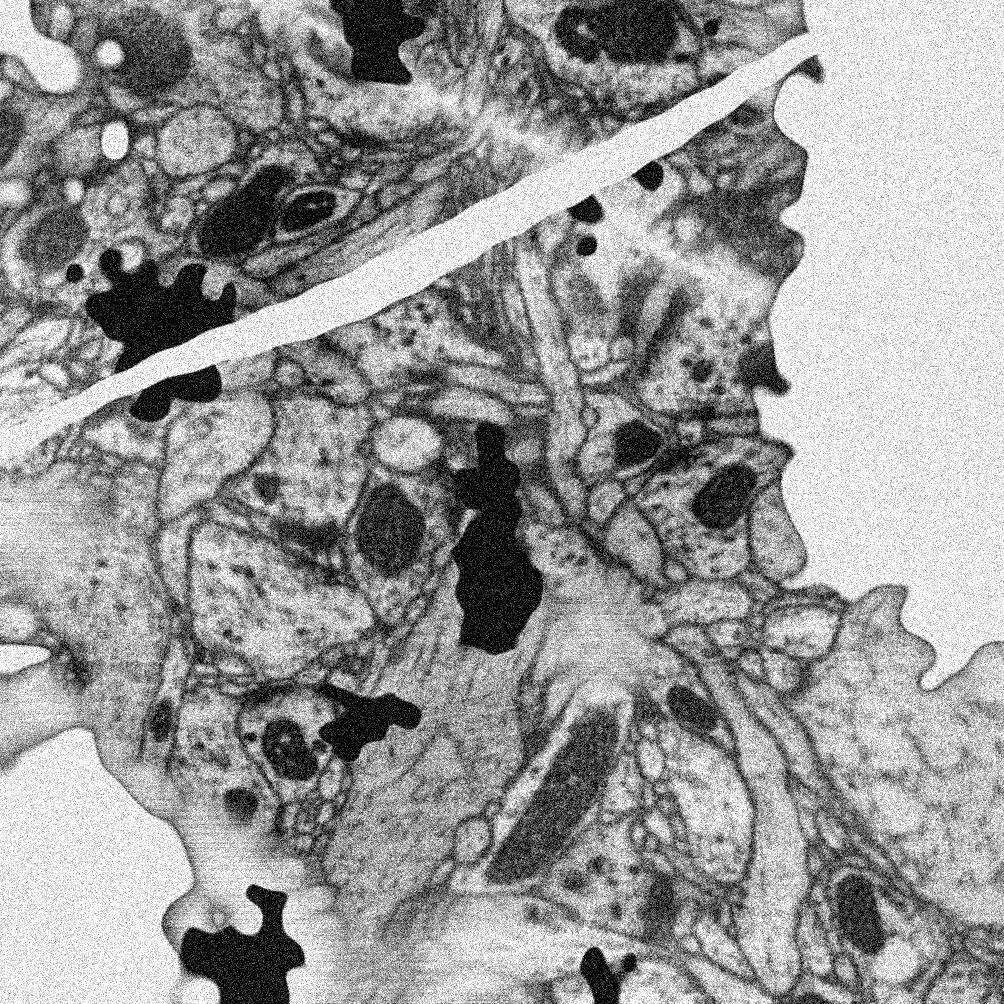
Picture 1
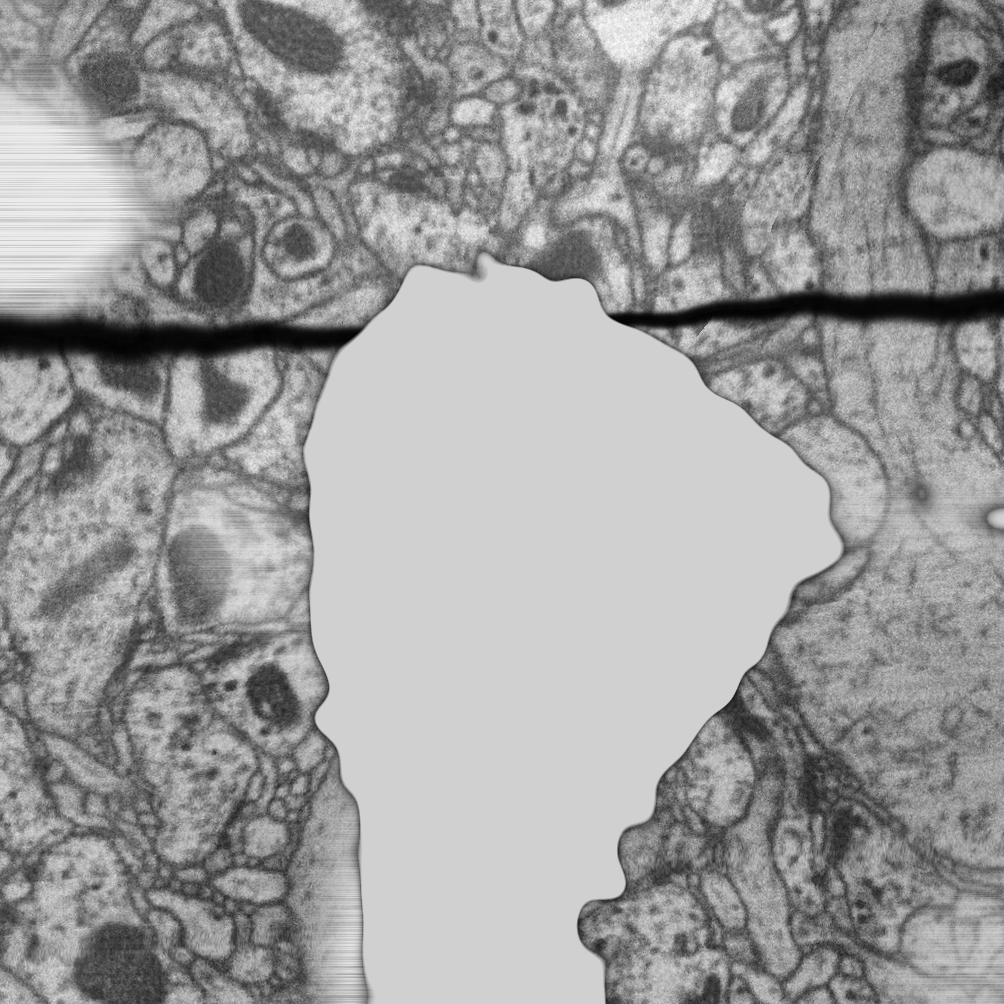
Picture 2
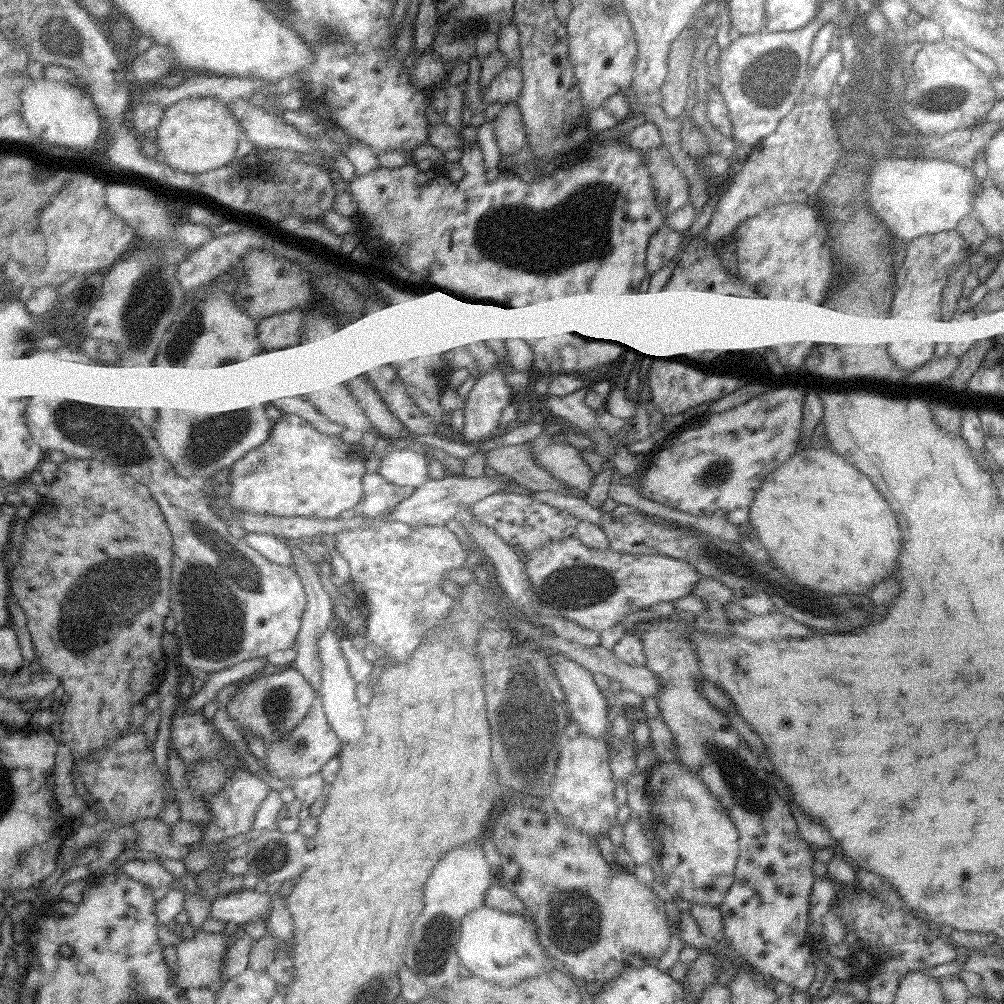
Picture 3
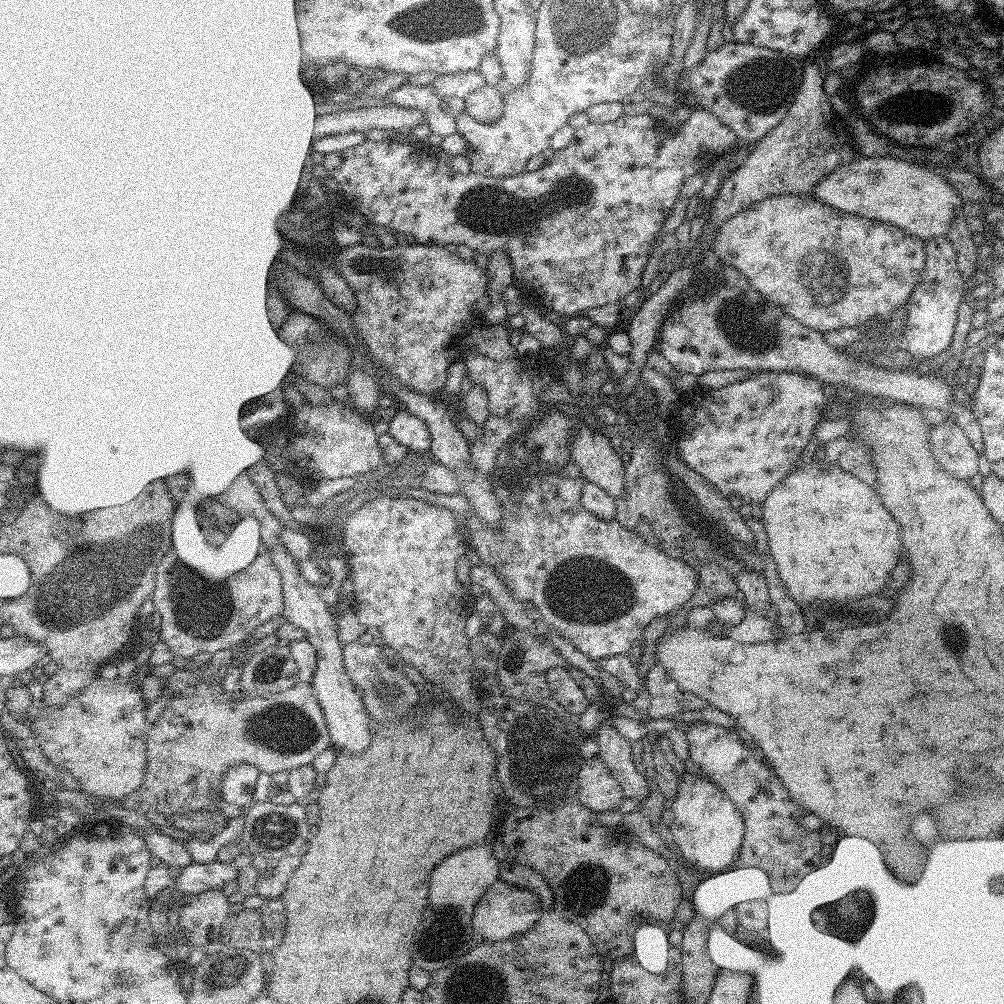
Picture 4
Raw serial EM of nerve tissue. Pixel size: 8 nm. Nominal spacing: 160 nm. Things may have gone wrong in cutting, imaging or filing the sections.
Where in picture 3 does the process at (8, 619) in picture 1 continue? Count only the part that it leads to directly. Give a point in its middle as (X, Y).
(3, 650)

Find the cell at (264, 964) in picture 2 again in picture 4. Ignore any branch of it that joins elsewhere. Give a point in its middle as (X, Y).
(225, 982)

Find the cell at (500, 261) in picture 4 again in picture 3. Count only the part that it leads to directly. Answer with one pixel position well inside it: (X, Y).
(490, 395)

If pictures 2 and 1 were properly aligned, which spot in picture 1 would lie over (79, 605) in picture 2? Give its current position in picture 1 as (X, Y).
(120, 620)

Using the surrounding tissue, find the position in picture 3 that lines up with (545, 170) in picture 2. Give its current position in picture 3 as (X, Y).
(566, 144)

